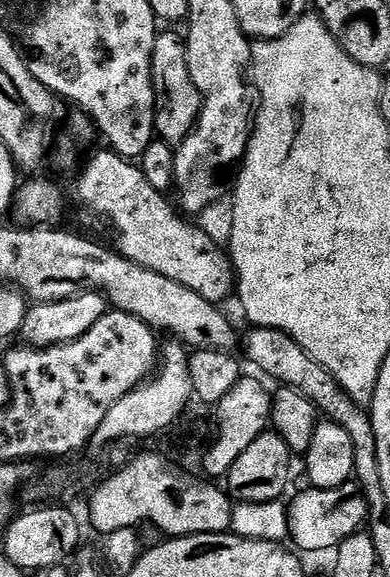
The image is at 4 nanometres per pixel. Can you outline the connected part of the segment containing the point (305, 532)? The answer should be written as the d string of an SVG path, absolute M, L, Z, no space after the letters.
M354 481L335 490L306 488L287 506L287 532L303 550L334 551L340 542L360 533L367 522L367 501Z

